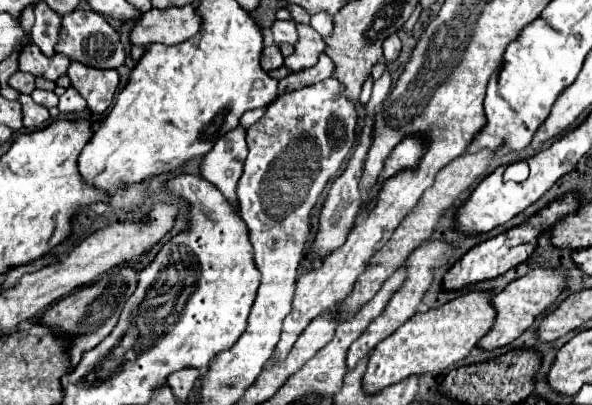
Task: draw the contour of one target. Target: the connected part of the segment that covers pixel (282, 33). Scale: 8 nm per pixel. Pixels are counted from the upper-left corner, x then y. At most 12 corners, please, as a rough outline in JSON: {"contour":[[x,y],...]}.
{"contour":[[294,20],[274,22],[274,42],[296,44],[298,32]]}

